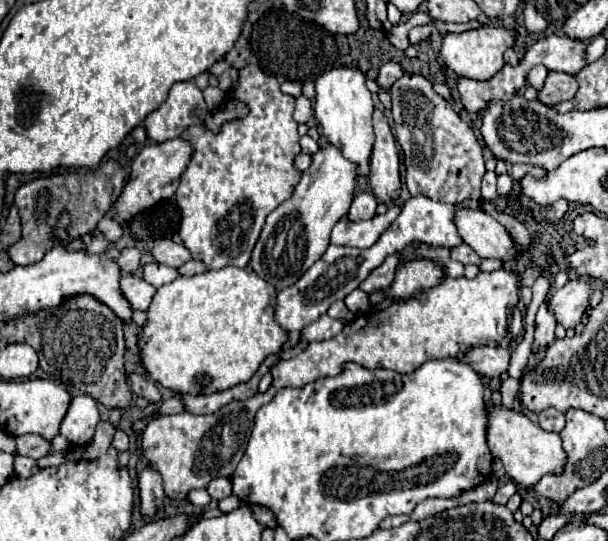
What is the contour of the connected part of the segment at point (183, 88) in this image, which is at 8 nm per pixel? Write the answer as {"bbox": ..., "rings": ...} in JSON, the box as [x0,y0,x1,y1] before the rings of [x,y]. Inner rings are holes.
{"bbox":[144,81,206,143],"rings":[[[182,81],[172,85],[168,99],[146,117],[144,127],[150,141],[164,143],[180,137],[190,125],[202,123],[206,113],[202,91],[192,81]]]}

